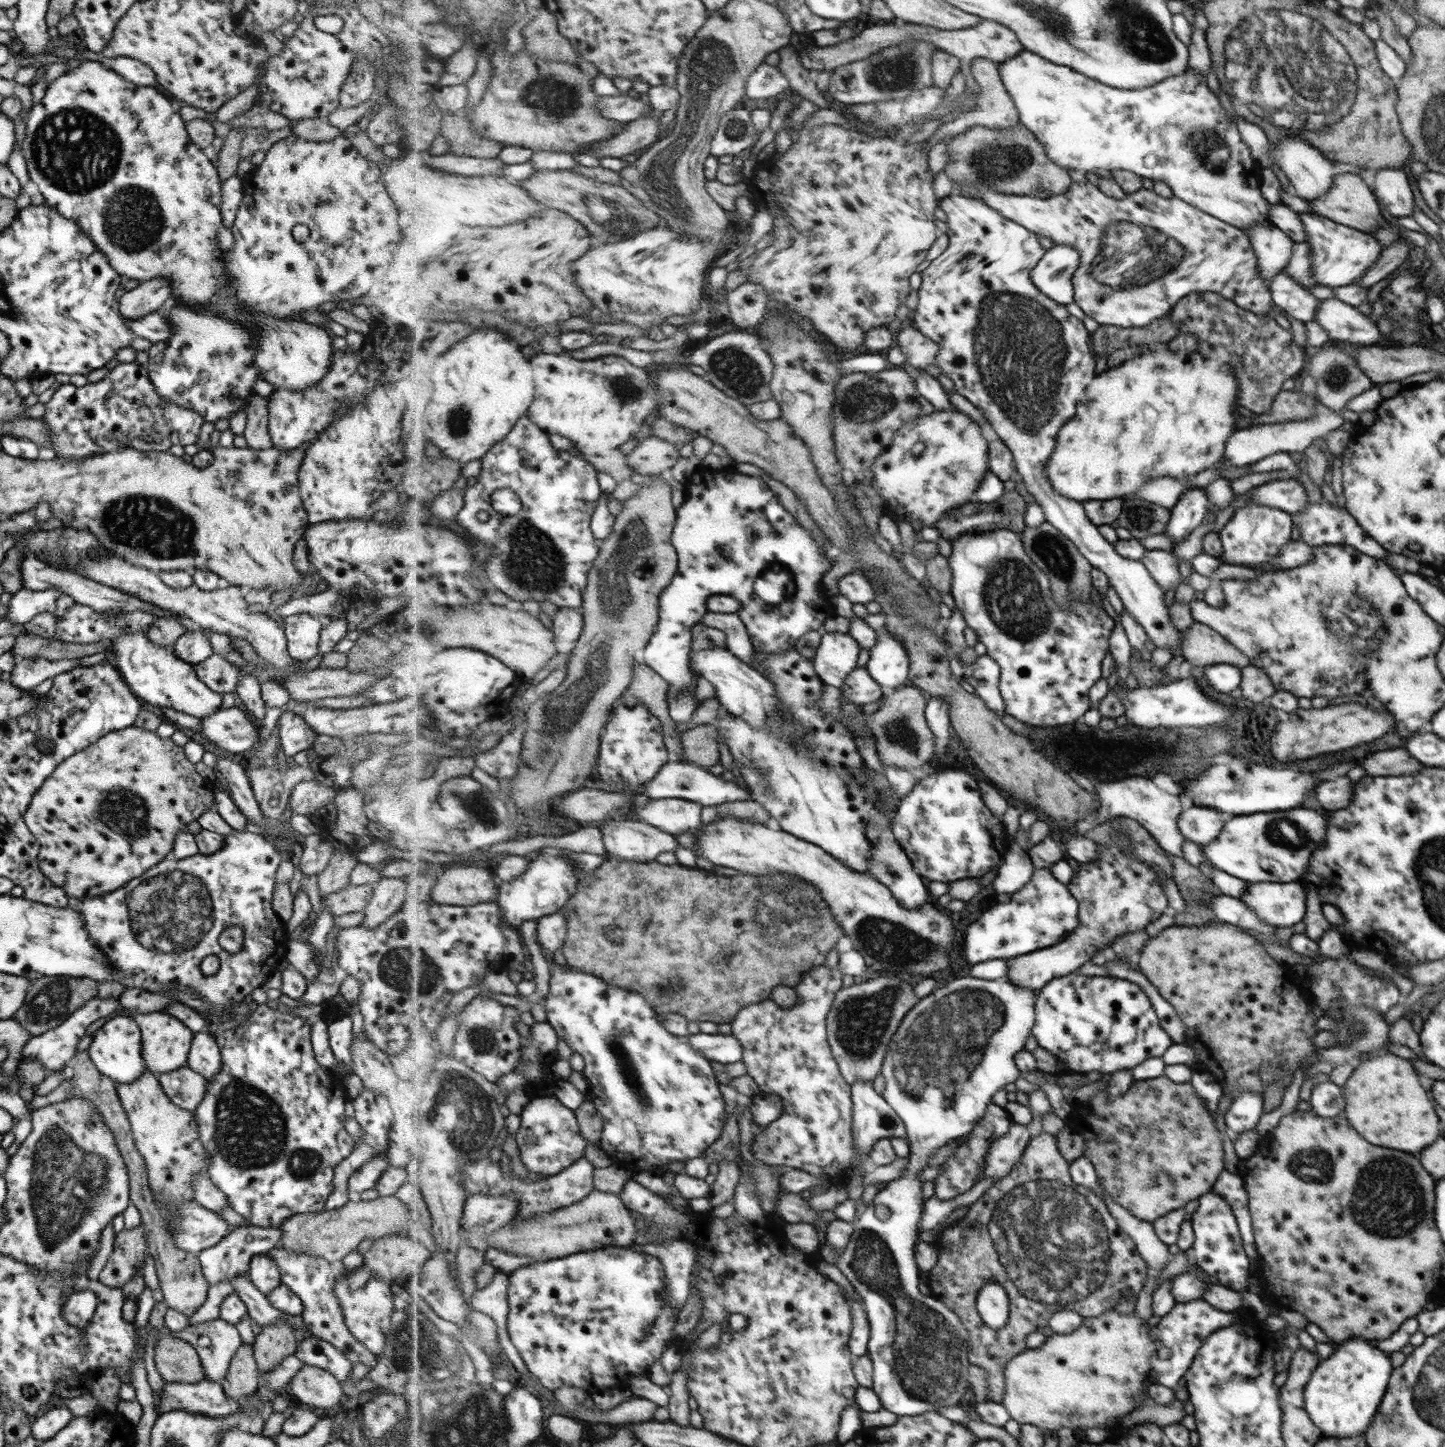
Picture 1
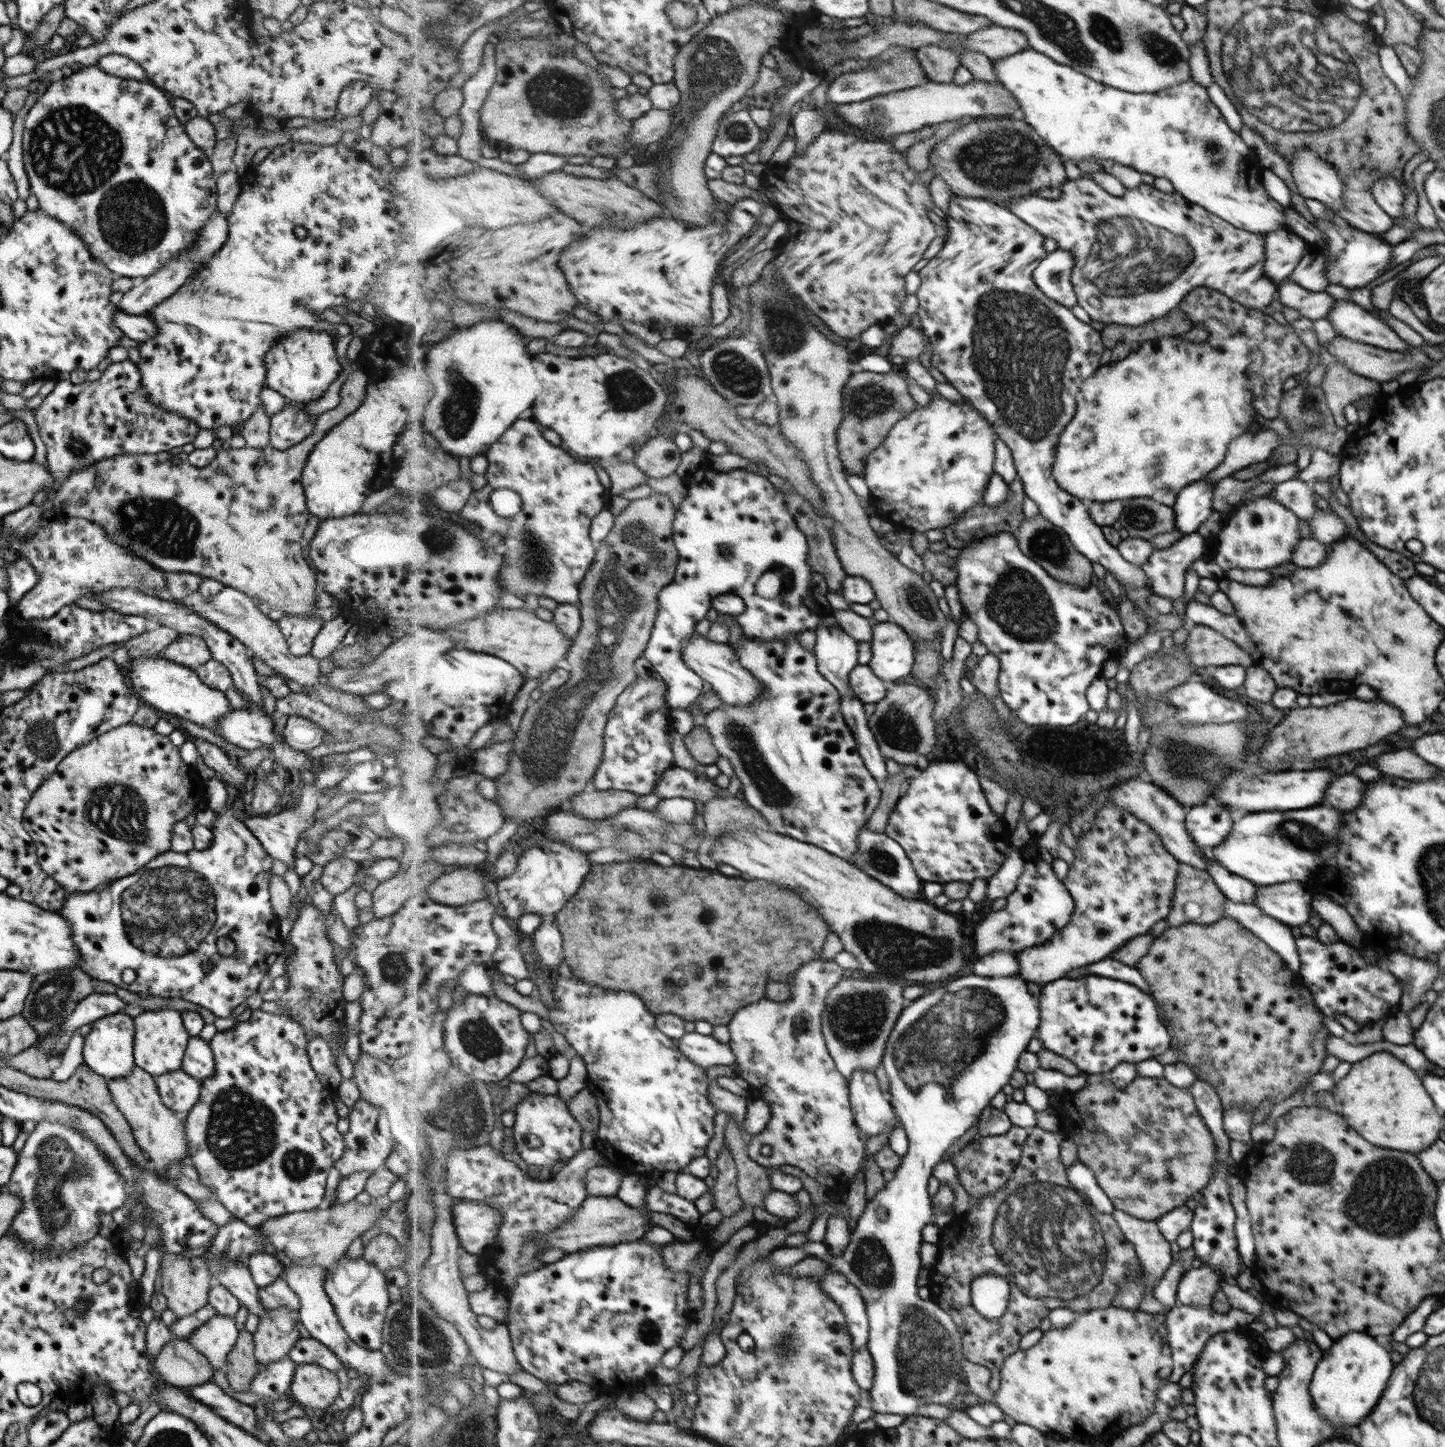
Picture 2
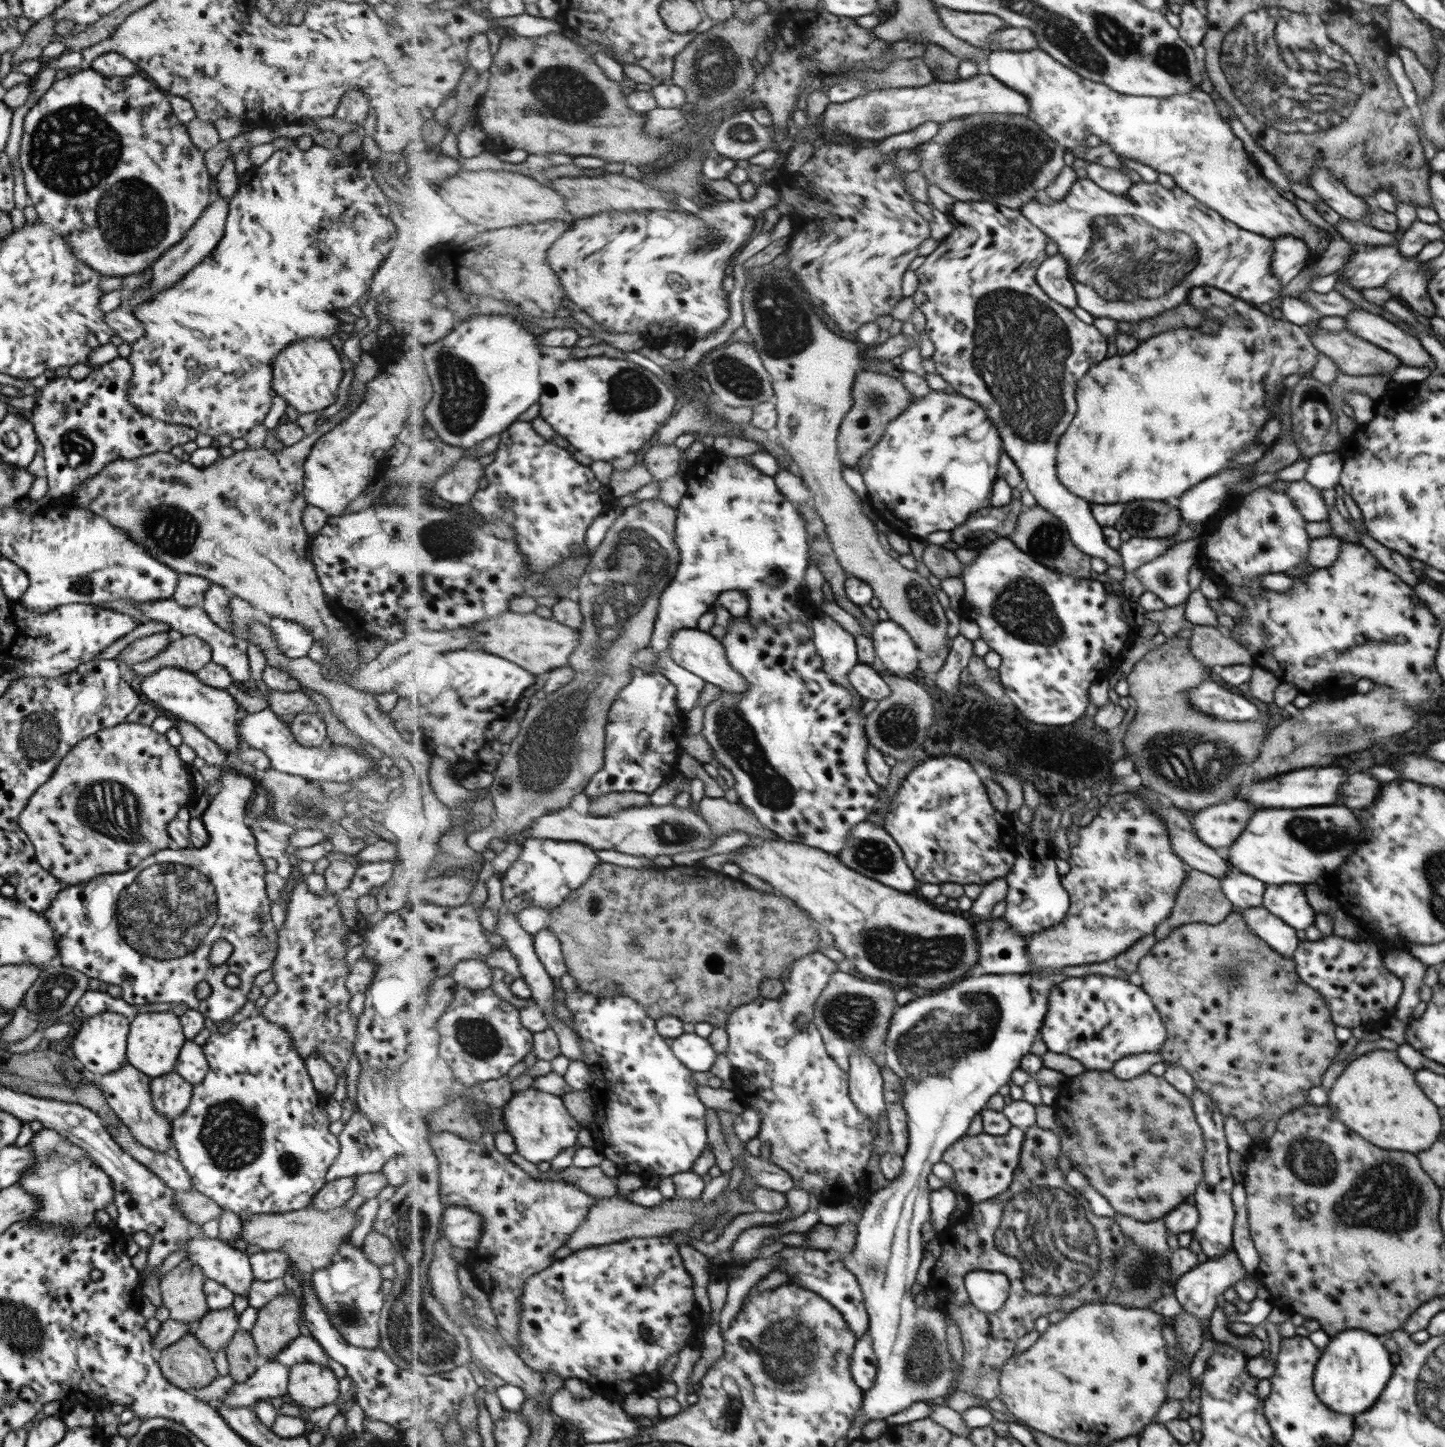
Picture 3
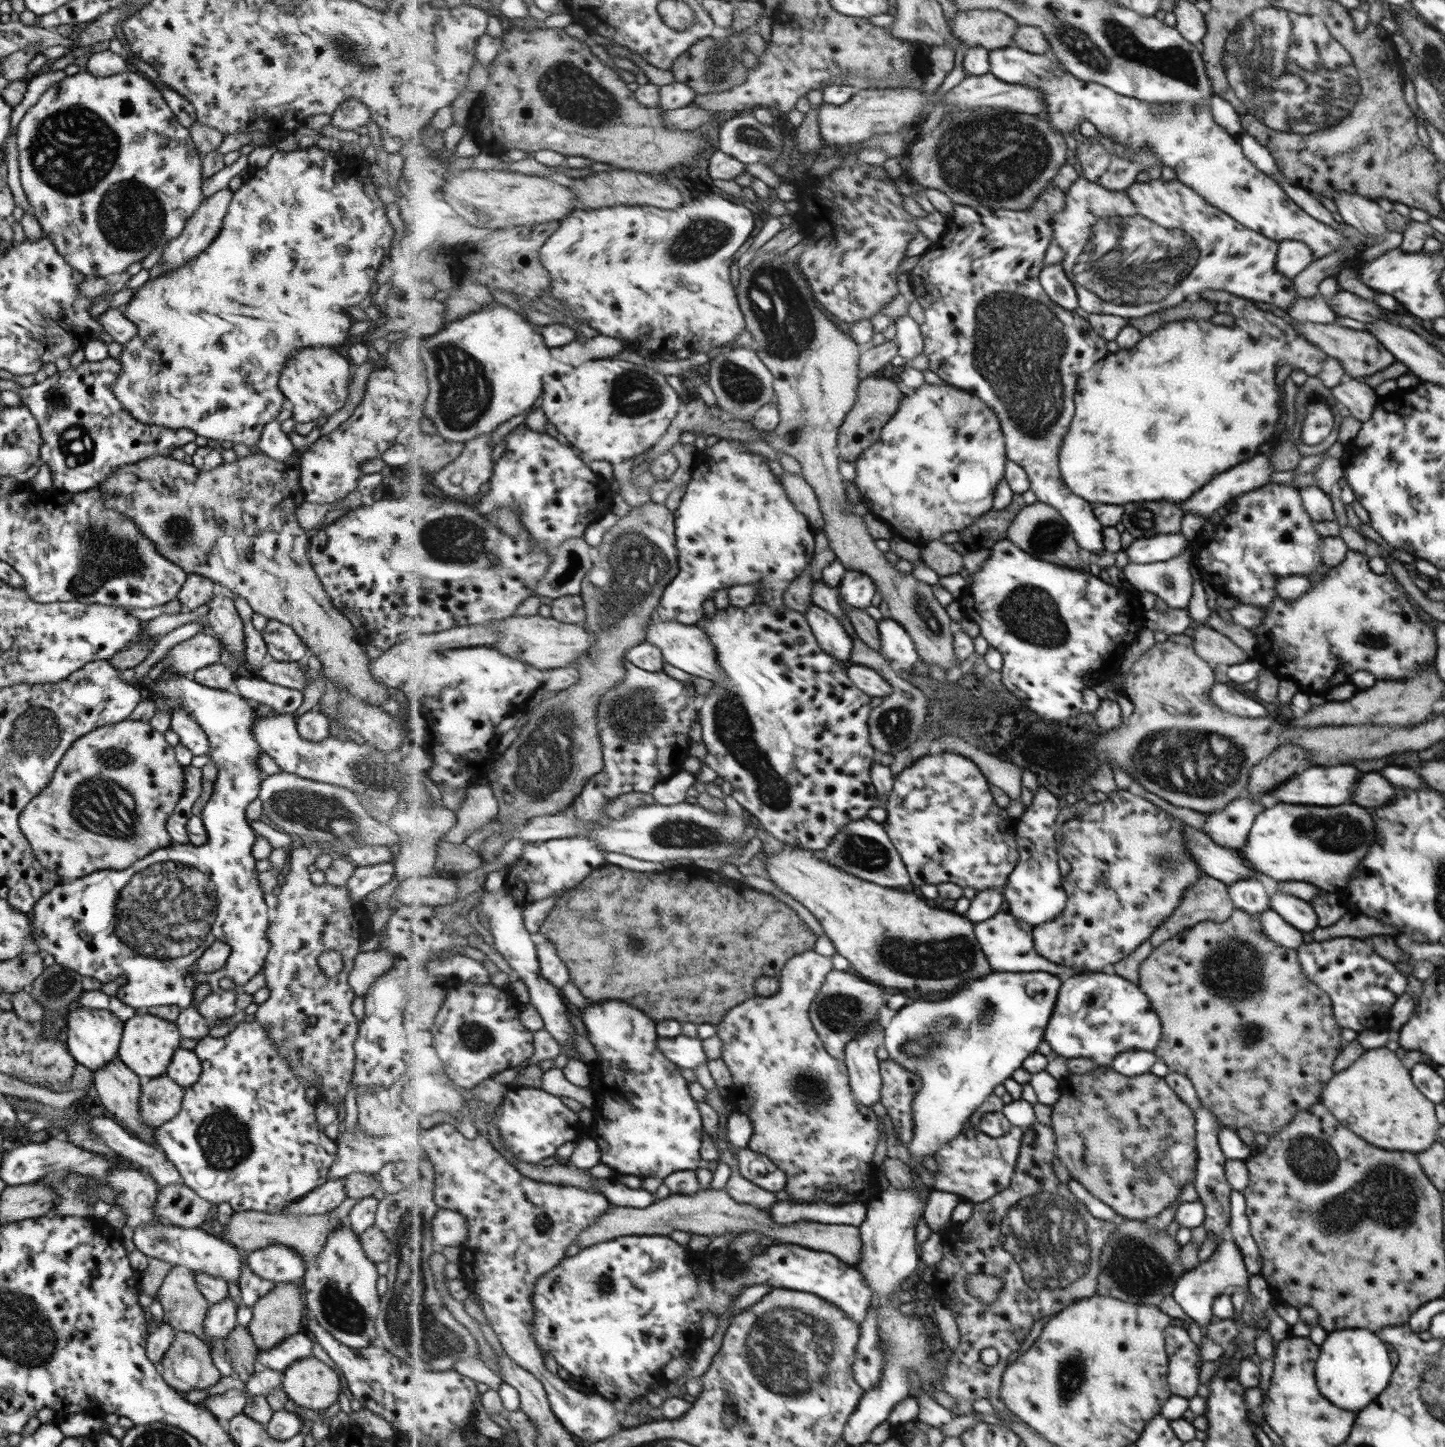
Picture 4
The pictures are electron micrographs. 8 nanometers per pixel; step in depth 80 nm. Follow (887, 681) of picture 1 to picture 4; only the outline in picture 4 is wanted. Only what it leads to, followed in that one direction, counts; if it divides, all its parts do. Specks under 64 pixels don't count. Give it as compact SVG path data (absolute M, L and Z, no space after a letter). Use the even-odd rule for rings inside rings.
M884 619L879 621L879 636L883 642L881 654L887 658L898 671L911 671L911 668L918 668L919 652L914 640L905 631L905 628L895 619Z

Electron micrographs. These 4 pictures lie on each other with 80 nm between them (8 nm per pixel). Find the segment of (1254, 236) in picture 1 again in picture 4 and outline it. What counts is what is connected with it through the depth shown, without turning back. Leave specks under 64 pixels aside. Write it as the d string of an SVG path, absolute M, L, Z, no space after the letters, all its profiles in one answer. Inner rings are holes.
M1280 240L1277 250L1277 272L1287 280L1293 279L1311 264L1315 256L1309 247L1297 240Z

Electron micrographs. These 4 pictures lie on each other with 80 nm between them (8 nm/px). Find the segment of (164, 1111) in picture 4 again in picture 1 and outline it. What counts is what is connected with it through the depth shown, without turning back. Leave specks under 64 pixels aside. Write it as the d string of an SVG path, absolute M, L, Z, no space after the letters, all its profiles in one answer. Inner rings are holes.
M187 1066L155 1077L171 1104L185 1111L195 1111L205 1096L206 1078Z

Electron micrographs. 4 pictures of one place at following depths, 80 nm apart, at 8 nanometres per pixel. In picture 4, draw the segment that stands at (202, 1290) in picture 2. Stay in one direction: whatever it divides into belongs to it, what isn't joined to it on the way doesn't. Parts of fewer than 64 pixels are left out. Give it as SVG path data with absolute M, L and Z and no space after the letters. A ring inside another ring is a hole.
M171 1266L169 1272L163 1277L162 1283L156 1290L155 1299L163 1310L162 1322L174 1328L176 1332L191 1332L201 1339L207 1348L213 1350L213 1339L204 1335L203 1320L209 1303L197 1290L194 1281L194 1273L187 1267Z

